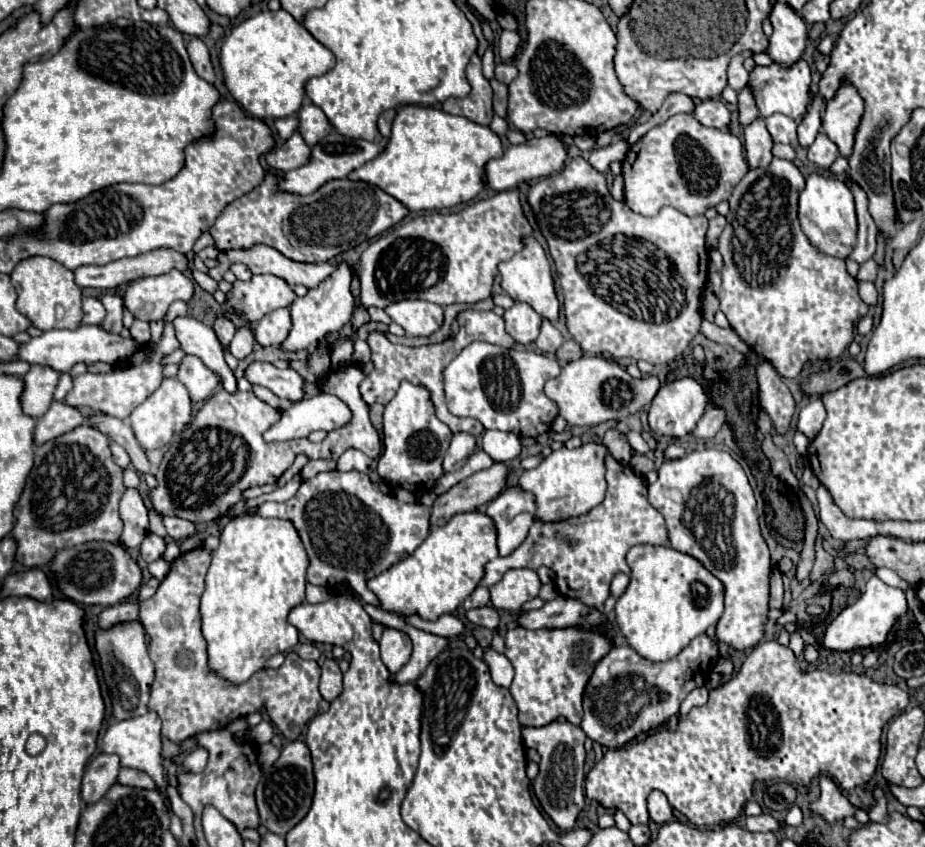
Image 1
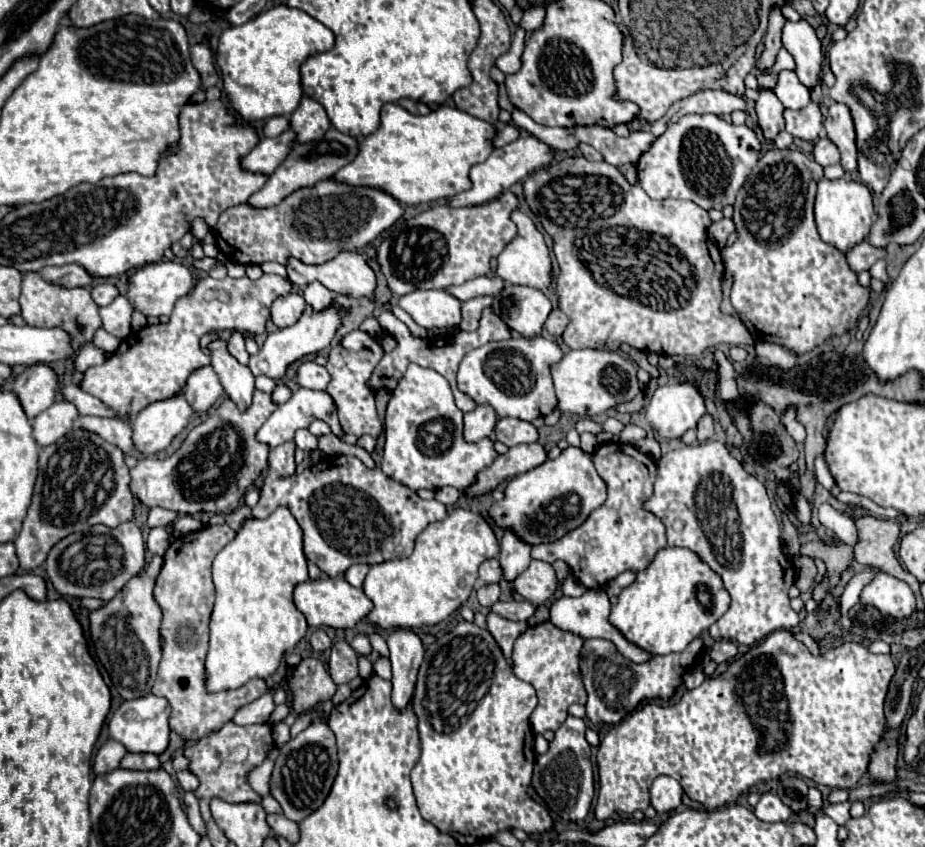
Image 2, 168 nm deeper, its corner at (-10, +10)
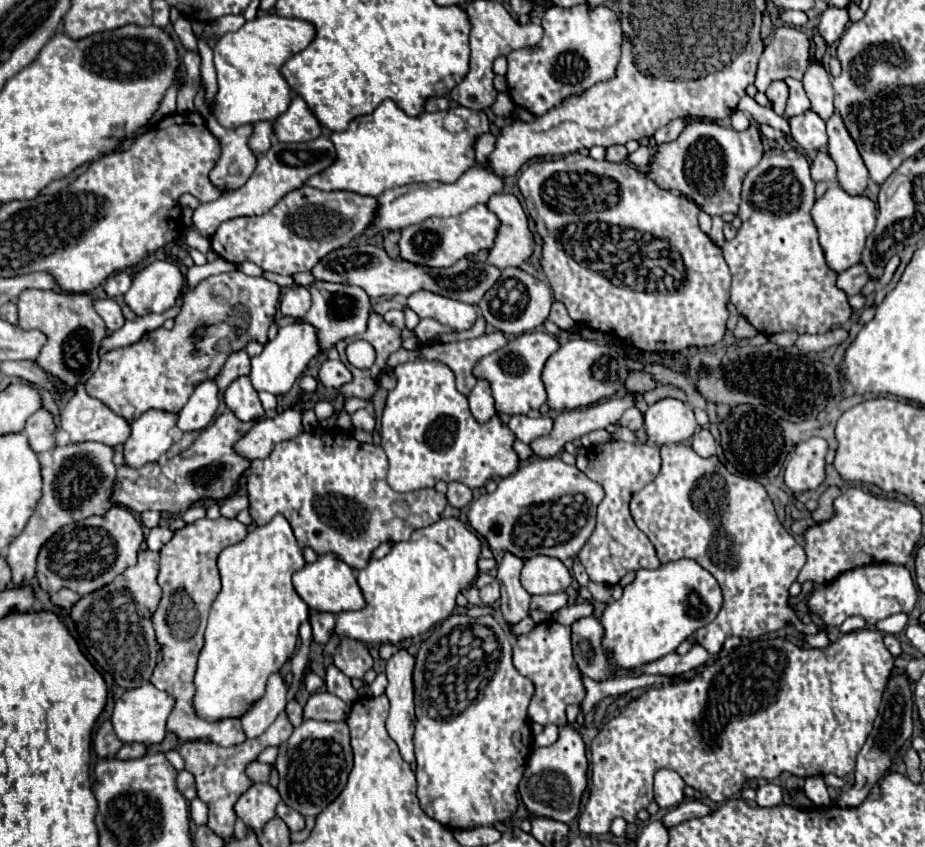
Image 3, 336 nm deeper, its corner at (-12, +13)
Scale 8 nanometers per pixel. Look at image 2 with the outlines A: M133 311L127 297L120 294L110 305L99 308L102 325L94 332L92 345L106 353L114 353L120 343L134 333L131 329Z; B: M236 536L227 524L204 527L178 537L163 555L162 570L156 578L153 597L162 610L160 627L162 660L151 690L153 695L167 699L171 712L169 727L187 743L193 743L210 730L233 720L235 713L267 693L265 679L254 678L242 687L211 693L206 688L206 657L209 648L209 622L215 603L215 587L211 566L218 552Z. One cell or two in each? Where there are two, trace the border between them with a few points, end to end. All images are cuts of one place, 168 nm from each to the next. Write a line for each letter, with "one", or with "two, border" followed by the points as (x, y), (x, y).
A: two, border (100, 326), (113, 334), (120, 342)
B: one

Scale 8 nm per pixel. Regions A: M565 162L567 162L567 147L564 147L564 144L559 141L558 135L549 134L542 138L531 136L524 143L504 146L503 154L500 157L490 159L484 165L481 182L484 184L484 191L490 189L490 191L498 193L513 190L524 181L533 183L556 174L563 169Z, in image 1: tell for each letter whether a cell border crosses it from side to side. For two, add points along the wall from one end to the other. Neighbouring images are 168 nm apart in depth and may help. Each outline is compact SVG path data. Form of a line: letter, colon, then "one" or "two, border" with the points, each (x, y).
A: one

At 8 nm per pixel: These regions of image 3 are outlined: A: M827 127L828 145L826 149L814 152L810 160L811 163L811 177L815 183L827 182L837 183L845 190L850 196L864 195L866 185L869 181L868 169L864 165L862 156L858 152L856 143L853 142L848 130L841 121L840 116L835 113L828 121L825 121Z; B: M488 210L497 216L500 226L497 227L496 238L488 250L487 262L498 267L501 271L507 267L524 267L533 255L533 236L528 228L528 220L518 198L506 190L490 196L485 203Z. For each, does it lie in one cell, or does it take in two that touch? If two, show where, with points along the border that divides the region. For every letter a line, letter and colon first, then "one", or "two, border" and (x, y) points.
A: two, border (826, 149), (828, 156), (835, 164), (836, 181)
B: one

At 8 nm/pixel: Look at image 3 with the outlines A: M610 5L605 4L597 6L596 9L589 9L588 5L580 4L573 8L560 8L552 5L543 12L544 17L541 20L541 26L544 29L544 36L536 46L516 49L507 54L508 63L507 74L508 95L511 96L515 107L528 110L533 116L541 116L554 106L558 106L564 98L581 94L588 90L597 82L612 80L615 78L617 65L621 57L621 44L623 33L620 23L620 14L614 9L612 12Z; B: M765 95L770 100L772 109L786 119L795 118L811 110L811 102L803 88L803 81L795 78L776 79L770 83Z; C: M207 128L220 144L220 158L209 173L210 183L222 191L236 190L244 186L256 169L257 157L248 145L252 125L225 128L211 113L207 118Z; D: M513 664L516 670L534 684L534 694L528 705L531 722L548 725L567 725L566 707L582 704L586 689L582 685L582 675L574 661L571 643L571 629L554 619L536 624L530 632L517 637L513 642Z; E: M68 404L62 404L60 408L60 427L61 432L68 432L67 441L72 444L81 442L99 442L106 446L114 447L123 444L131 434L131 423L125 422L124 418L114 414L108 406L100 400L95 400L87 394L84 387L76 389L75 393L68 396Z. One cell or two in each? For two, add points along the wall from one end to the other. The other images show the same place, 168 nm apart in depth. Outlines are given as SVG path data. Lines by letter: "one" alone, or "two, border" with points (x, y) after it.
A: one
B: two, border (785, 79), (788, 96), (783, 115)
C: one
D: one
E: one

